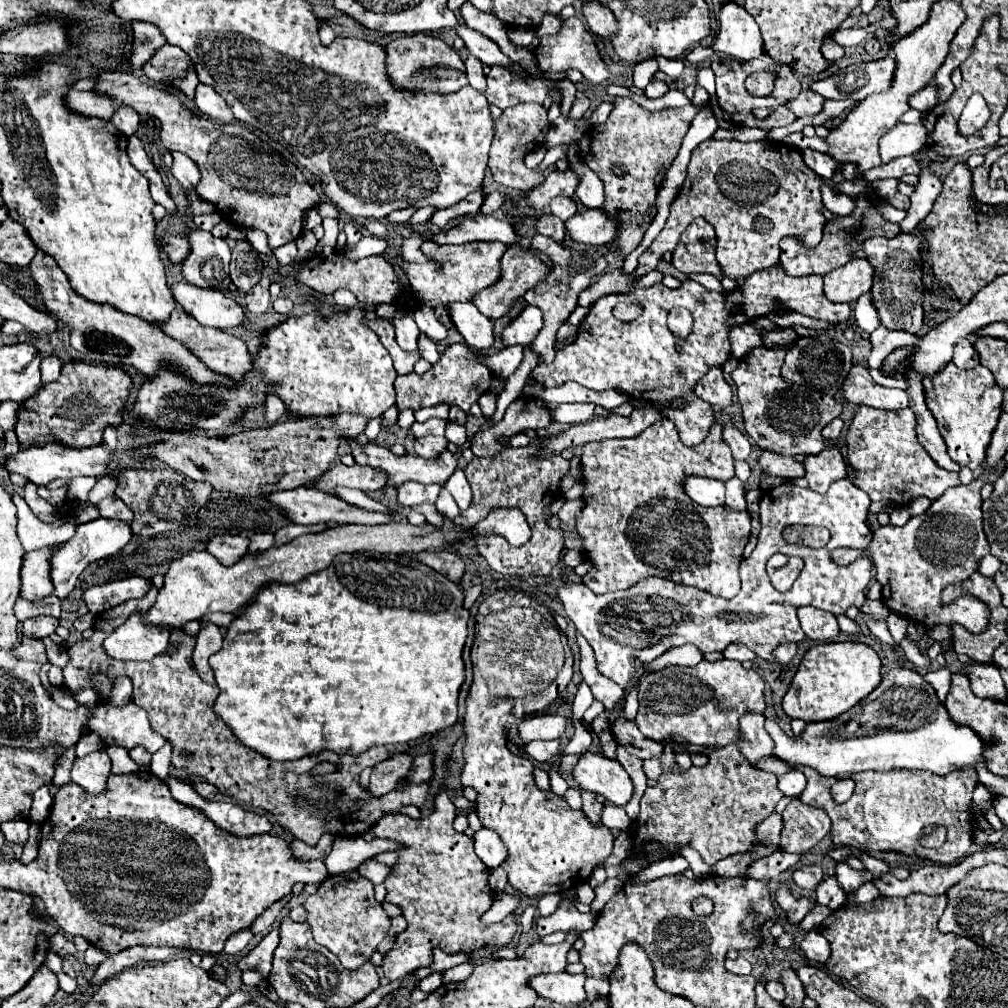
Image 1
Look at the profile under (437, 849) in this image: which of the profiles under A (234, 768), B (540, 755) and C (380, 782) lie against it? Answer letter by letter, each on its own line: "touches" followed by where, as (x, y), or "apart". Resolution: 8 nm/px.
A: touches (383, 817)
B: apart
C: apart

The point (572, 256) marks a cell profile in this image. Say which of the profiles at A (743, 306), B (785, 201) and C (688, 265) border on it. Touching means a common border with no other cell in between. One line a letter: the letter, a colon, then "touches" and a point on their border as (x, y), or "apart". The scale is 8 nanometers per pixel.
A: touches (550, 362)
B: touches (580, 294)
C: apart

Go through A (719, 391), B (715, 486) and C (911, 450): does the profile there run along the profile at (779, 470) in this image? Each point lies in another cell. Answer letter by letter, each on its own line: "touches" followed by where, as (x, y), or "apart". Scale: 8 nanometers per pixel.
A: apart
B: apart
C: apart

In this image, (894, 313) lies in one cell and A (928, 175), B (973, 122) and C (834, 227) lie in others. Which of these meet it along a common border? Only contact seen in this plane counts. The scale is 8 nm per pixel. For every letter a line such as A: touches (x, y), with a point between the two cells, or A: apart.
A: touches (907, 232)
B: apart
C: touches (878, 236)

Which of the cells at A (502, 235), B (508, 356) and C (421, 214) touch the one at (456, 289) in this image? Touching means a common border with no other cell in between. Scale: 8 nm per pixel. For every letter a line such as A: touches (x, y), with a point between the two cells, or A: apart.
A: touches (467, 242)
B: apart
C: apart

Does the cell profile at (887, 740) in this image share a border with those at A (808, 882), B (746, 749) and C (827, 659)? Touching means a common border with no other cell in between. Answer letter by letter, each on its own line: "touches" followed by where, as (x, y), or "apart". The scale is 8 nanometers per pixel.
A: apart
B: touches (770, 737)
C: touches (852, 706)

